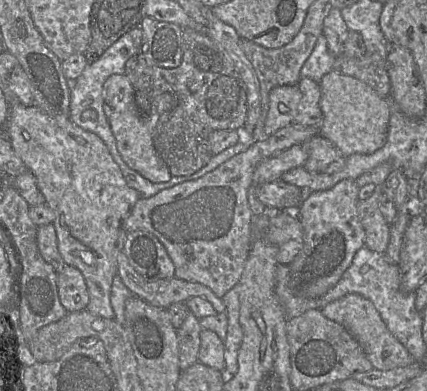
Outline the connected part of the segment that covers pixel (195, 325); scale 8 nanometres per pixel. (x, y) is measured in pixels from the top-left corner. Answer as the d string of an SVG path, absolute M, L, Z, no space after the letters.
M190 311L182 325L177 329L179 344L179 367L181 370L189 368L198 361L200 349L201 327L199 319Z

